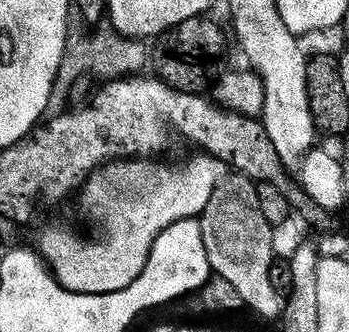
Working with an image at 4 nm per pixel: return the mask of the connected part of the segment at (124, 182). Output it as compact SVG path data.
M196 153L184 167L152 162L156 161L148 157L114 159L97 167L84 180L78 196L96 222L96 232L89 239L64 227L48 227L37 237L39 254L66 289L97 295L130 285L142 273L158 233L174 225L174 221L199 216L216 187L225 182L226 164L207 153Z

